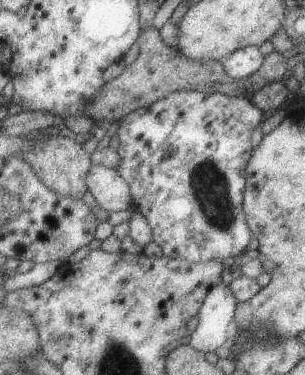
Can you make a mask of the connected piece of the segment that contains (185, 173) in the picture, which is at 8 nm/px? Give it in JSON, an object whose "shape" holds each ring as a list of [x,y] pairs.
{"shape":[[[192,90],[169,92],[164,98],[153,101],[147,107],[139,107],[139,109],[127,113],[118,120],[119,127],[116,130],[116,135],[119,139],[119,145],[116,152],[119,155],[119,163],[117,163],[117,171],[128,185],[132,206],[146,219],[151,228],[151,241],[161,249],[163,256],[169,259],[182,259],[191,263],[205,263],[205,261],[209,260],[223,263],[225,259],[231,259],[231,257],[235,257],[247,248],[251,232],[247,227],[245,213],[242,208],[245,166],[252,151],[249,137],[251,137],[251,131],[260,125],[261,115],[263,115],[262,111],[255,107],[248,98],[227,96],[219,92],[207,93]]]}

